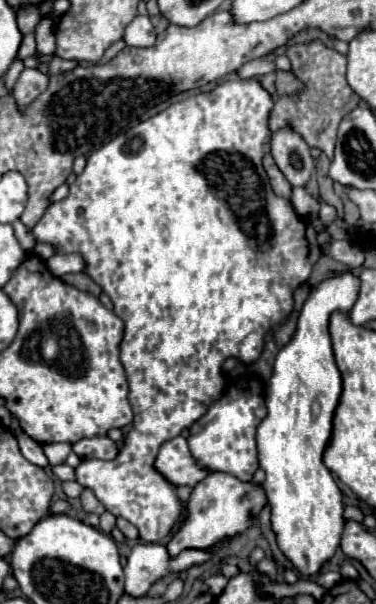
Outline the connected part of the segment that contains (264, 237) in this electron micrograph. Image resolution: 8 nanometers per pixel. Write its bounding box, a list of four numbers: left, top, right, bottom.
[33,79,313,543]

